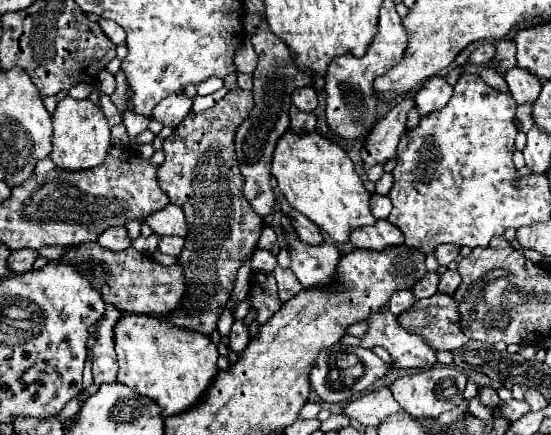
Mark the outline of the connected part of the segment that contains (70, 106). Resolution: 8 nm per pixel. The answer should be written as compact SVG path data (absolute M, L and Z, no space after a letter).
M69 95L61 99L57 103L57 109L53 111L53 151L51 151L53 163L69 171L91 169L103 163L107 151L109 151L109 125L101 107L89 99L79 101Z

